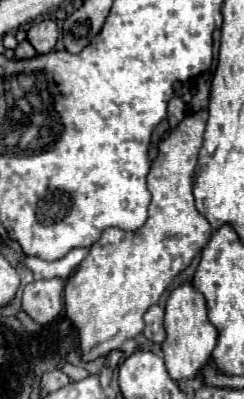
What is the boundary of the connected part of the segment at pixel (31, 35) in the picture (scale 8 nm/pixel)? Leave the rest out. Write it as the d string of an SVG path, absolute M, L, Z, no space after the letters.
M43 19L35 25L31 25L31 29L27 31L27 41L35 47L37 53L53 51L57 39L59 39L59 27L51 19Z

